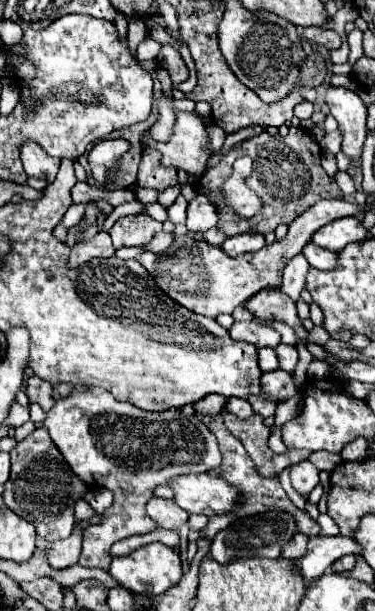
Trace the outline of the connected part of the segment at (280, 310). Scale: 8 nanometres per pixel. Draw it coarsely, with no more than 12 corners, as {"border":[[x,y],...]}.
{"border":[[263,289],[245,307],[259,319],[287,323],[297,343],[307,329],[295,303],[279,289]]}

